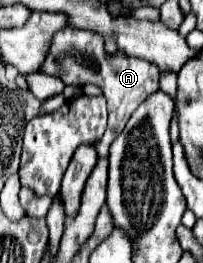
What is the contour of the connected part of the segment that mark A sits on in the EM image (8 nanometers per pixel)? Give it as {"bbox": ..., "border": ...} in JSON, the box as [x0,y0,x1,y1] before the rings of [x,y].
{"bbox":[40,28,160,158],"border":[[[62,28],[52,36],[52,42],[44,58],[44,64],[40,66],[40,72],[48,76],[58,76],[64,84],[72,84],[72,86],[96,84],[102,88],[110,114],[108,114],[108,125],[104,136],[96,142],[96,148],[98,148],[98,156],[104,156],[104,158],[108,158],[108,148],[112,140],[124,130],[130,114],[150,94],[160,90],[160,70],[156,68],[156,64],[136,56],[128,56],[120,50],[116,54],[108,54],[104,50],[102,36],[82,28]]]}

